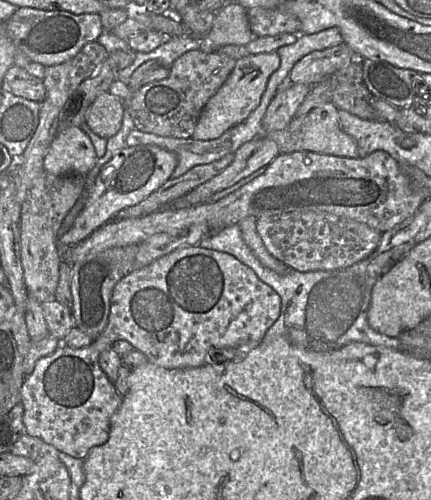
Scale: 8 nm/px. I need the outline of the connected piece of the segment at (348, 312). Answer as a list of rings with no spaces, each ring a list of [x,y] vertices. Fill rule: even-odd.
[[[238,224],[222,229],[217,234],[208,234],[198,244],[205,249],[231,254],[244,265],[249,267],[257,277],[270,286],[281,298],[281,312],[276,322],[268,329],[263,340],[271,341],[277,337],[285,337],[294,345],[311,351],[332,352],[341,347],[361,342],[372,346],[389,347],[402,350],[403,345],[398,337],[389,337],[372,329],[368,323],[368,309],[371,302],[371,294],[376,281],[382,277],[369,273],[369,258],[359,261],[347,268],[330,271],[299,272],[290,270],[280,275],[265,267],[243,240],[242,232]]]

